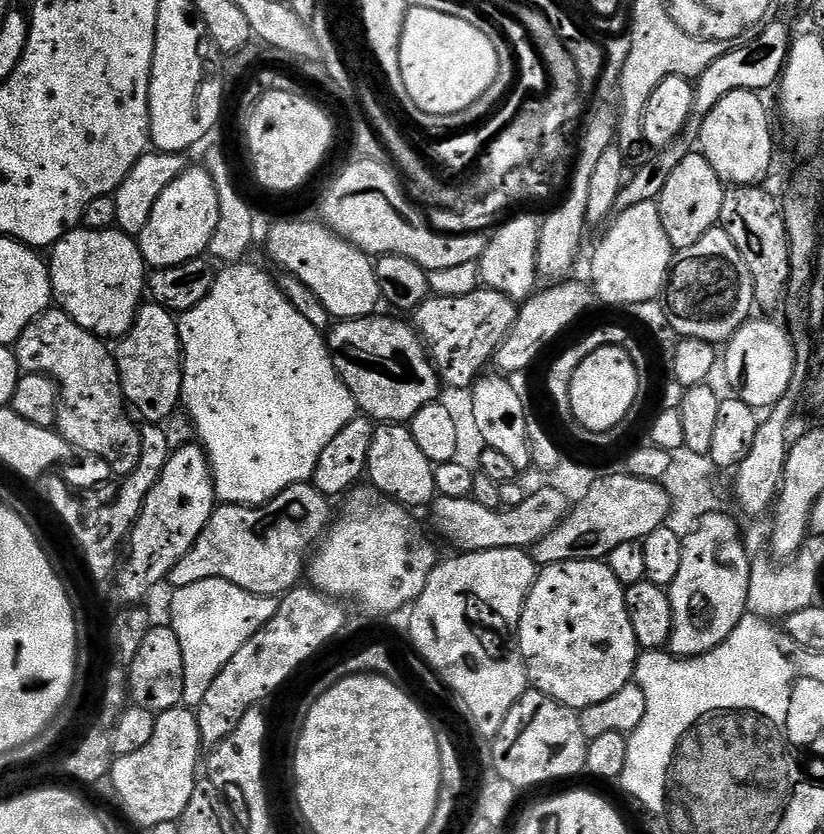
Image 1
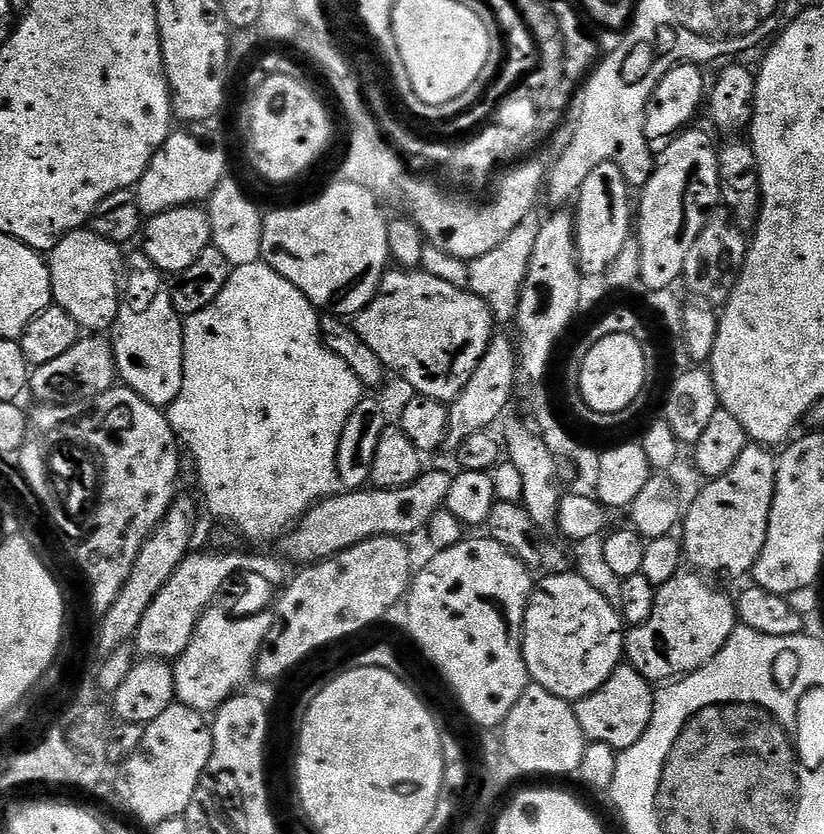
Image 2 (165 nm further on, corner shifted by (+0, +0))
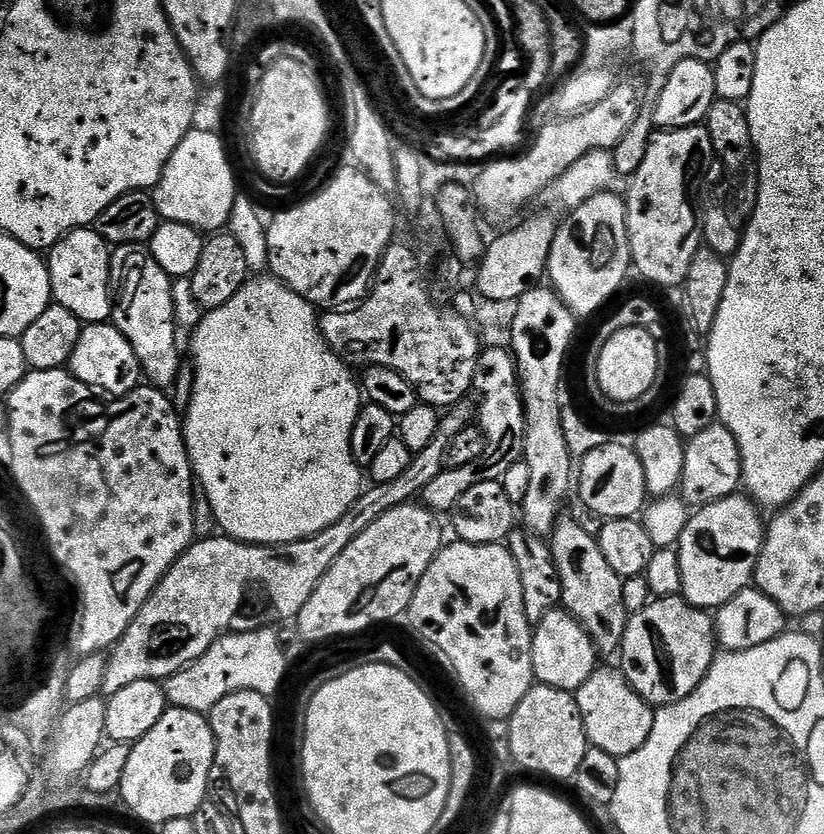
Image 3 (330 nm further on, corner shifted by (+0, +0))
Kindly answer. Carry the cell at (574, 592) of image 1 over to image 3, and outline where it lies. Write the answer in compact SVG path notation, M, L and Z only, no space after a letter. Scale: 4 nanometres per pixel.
M558 607L534 626L532 665L534 677L539 683L575 694L582 682L594 674L598 666L598 653L581 624L563 607Z

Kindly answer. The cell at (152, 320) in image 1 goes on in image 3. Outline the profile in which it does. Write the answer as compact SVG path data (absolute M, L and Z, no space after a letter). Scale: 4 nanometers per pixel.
M128 250L124 257L119 257L118 260L118 276L124 279L124 285L118 288L118 295L114 300L114 307L112 310L111 323L115 324L118 330L122 330L122 334L126 334L126 342L130 342L130 346L134 346L134 354L138 354L138 362L140 363L140 370L143 379L147 381L153 388L161 390L168 390L176 383L176 376L179 374L182 361L180 361L180 348L176 345L176 300L172 297L172 284L174 284L173 277L166 274L166 270L162 270L162 266L158 266L158 262L154 262L151 251L148 250Z

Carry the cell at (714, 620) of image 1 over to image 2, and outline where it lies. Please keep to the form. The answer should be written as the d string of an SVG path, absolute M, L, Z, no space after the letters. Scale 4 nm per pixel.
M682 570L670 578L670 582L656 588L654 610L644 624L635 625L627 633L624 642L627 663L637 668L649 682L671 682L683 678L690 672L697 672L704 664L711 662L724 649L724 643L732 637L738 627L738 617L733 597L724 592L715 592L703 575L692 570Z

